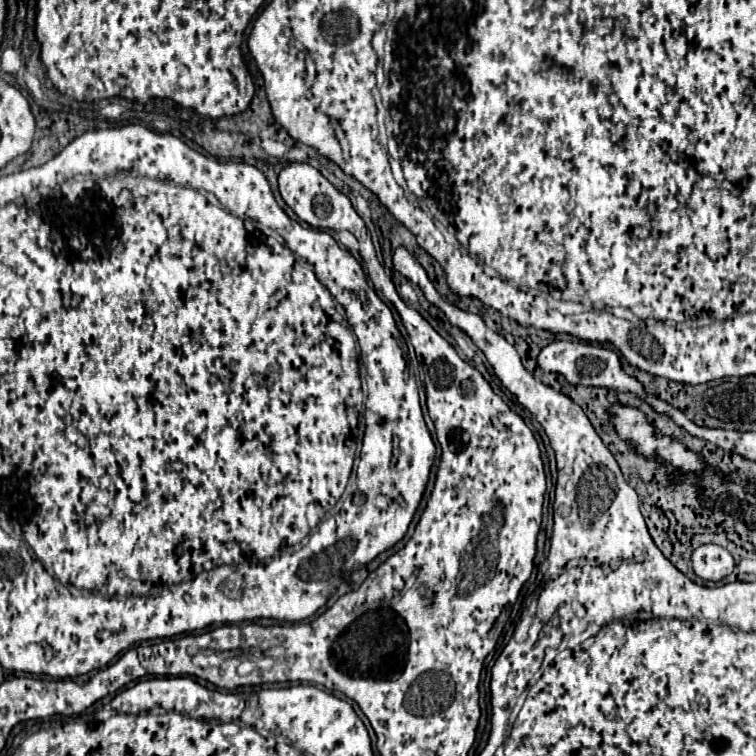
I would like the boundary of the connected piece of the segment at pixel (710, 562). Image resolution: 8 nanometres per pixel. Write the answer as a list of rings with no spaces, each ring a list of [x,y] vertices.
[[[702,544],[692,552],[694,572],[706,582],[718,582],[734,570],[732,554],[718,544]]]

